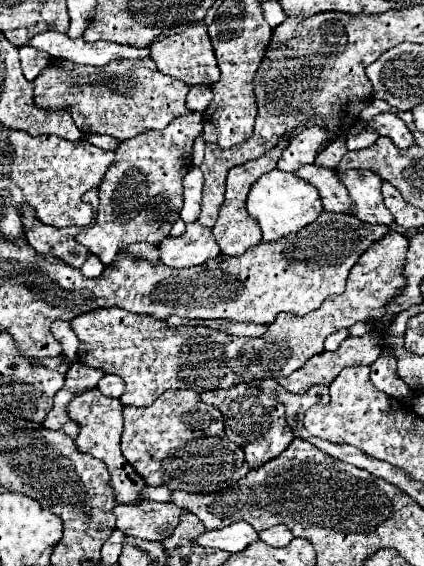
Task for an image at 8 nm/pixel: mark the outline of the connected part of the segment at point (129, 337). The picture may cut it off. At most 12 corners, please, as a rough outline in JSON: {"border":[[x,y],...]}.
{"border":[[388,232],[346,290],[258,338],[98,308],[70,324],[78,360],[124,378],[124,406],[162,392],[280,378],[408,280]]}

